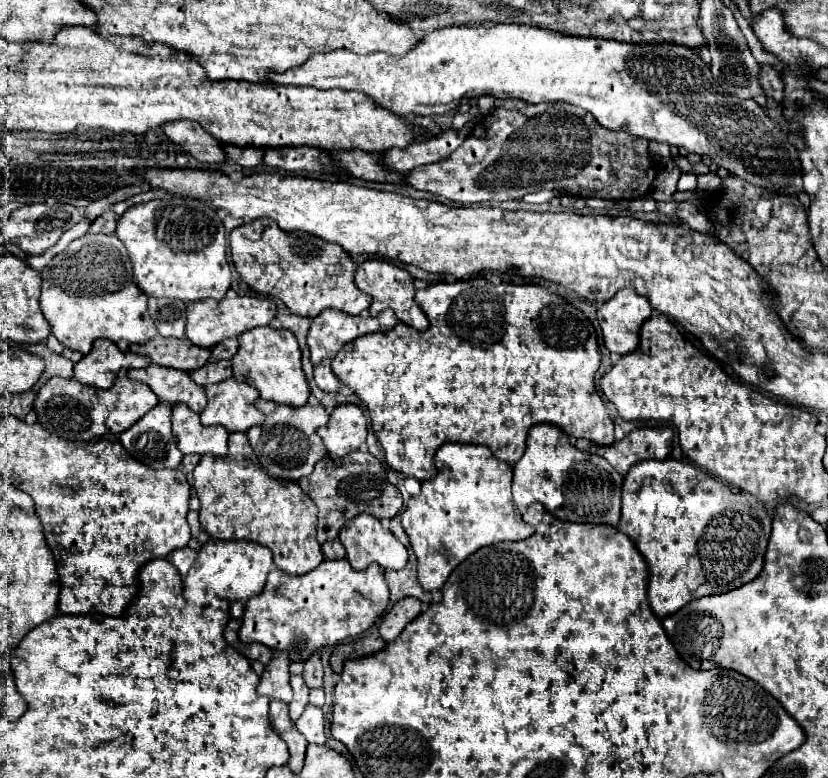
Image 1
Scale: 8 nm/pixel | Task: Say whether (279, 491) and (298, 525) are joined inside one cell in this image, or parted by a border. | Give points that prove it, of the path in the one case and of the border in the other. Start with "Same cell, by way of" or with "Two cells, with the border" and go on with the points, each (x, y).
Same cell, by way of (282, 504), (290, 519)

